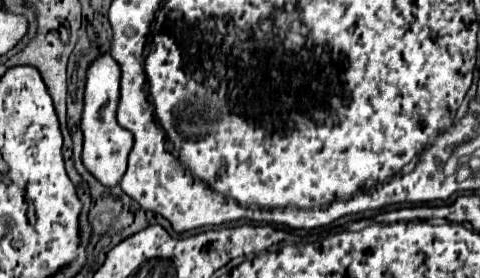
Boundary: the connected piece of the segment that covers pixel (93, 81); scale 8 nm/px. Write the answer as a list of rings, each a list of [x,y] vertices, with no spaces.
[[[111,54],[99,56],[87,70],[85,84],[85,108],[81,118],[83,130],[83,164],[85,168],[103,184],[117,186],[127,170],[127,156],[133,148],[133,134],[119,126],[117,122],[117,102],[119,102],[119,64]]]

